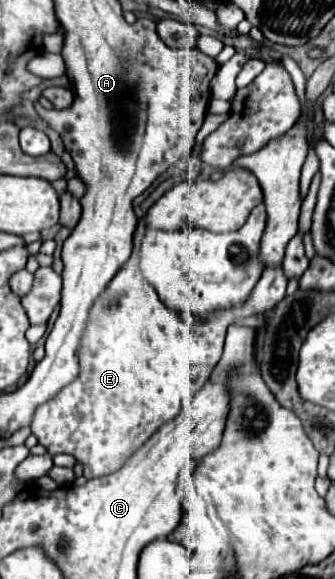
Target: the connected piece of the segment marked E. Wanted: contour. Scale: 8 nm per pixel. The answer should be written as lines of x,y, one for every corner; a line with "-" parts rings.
271,265
271,269
263,271
251,297
241,307
229,309
227,313
215,313
205,321
195,321
189,325
161,303
157,291
141,277
141,273
131,275
127,271
119,271
91,307
91,317
87,321
87,329
83,331
83,345
79,345
79,377
71,385
65,385
55,399
35,409
31,433
43,447
47,447
51,457
59,453
73,455
83,465
85,479
115,473
127,461
127,457
131,457
163,423
173,419
183,405
193,401
195,392
211,377
213,367
221,359
229,323
237,317
257,315
273,309
285,297
285,289
287,277
283,267

